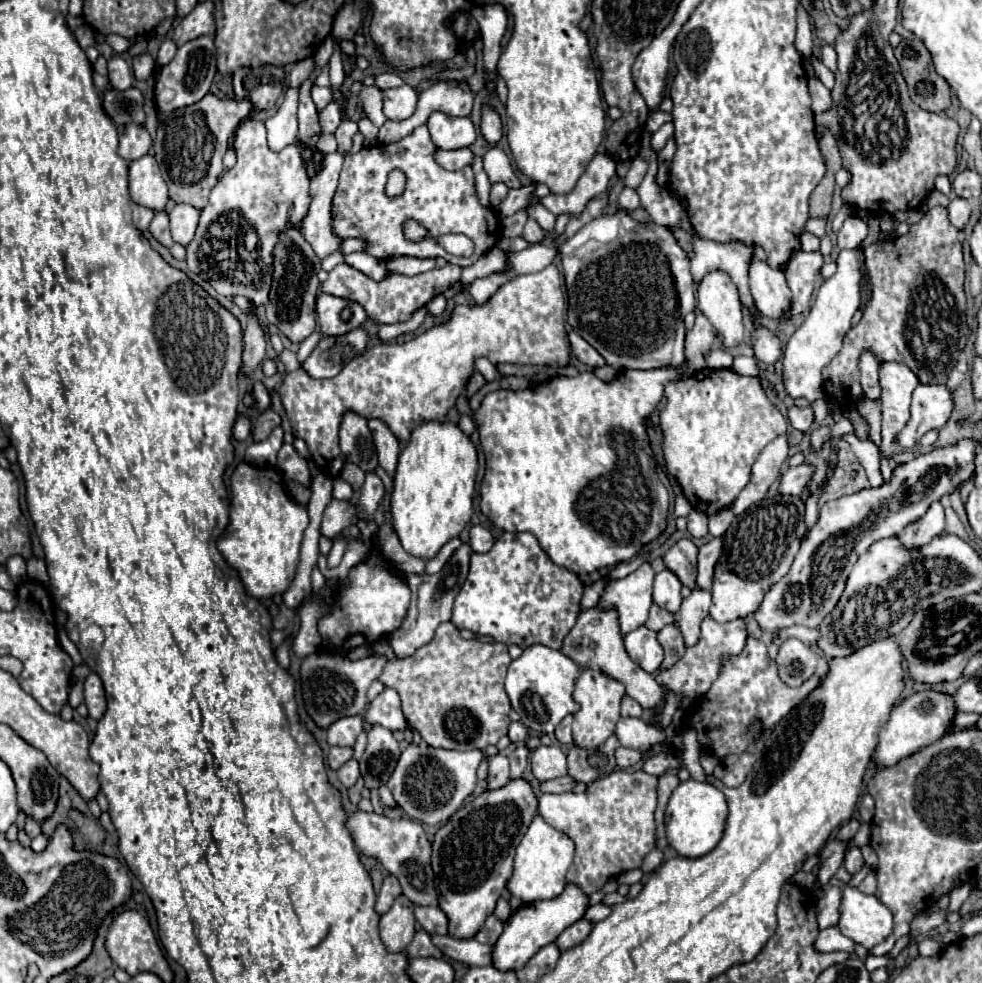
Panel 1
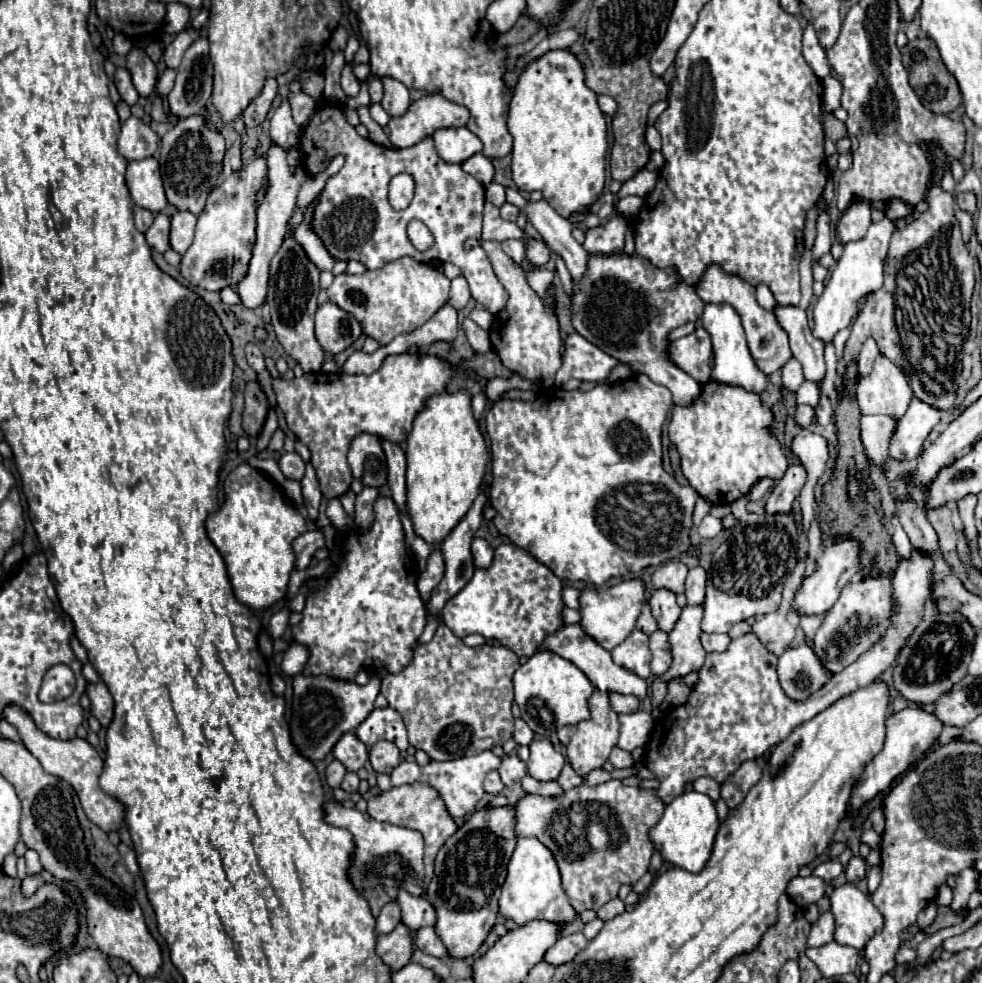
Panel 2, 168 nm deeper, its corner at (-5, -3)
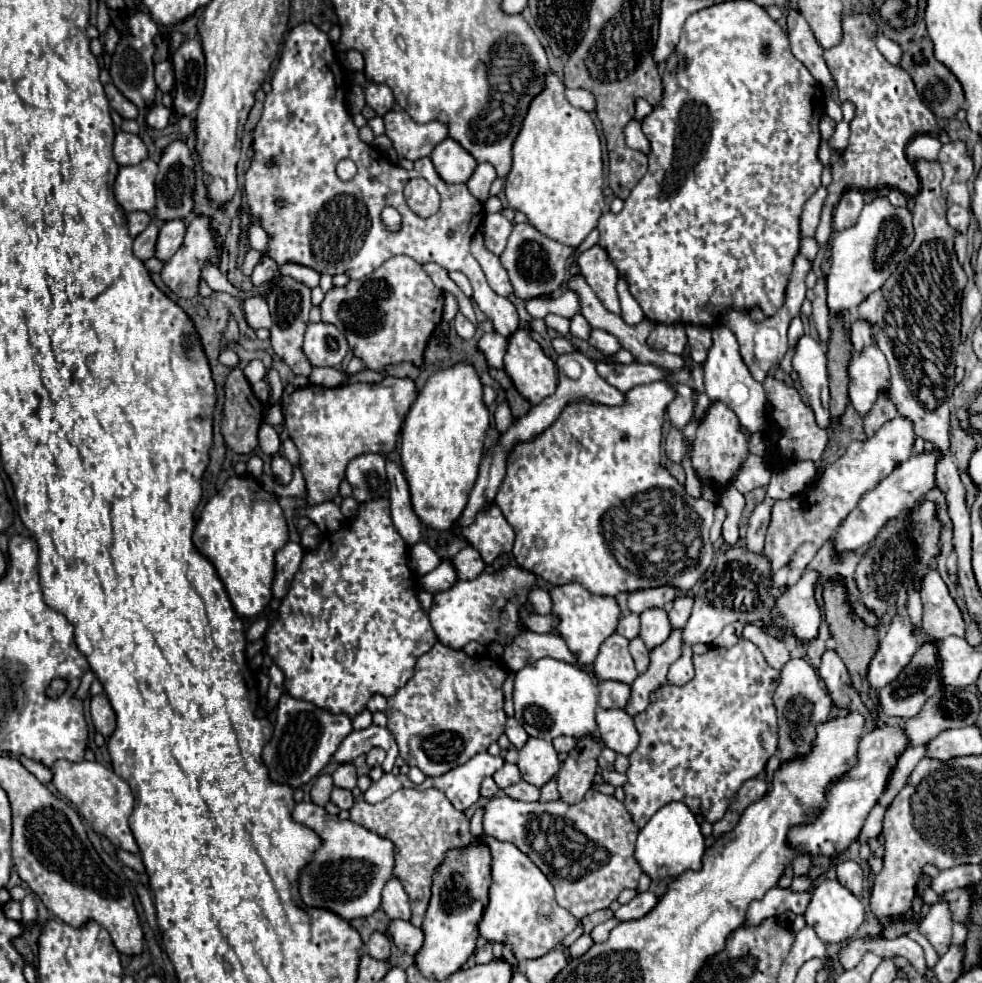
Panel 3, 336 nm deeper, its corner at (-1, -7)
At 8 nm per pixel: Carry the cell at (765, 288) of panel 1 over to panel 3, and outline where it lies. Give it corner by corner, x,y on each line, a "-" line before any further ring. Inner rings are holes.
802,335
796,341
792,367
800,377
802,389
808,395
808,403
816,415
816,421
822,429
830,427
828,411
828,373
826,373
826,353
818,339

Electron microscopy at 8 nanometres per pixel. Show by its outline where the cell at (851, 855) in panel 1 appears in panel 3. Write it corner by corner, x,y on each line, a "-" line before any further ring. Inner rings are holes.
844,861
836,867
836,873
838,873
838,881
858,897
862,891
862,869
860,869
860,865
856,861

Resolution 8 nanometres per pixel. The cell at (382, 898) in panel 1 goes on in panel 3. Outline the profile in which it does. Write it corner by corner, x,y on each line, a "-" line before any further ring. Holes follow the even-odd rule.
376,931
376,933
372,933
370,941
366,943
366,951
376,959
388,959
390,957
390,945
392,945
390,937
386,933

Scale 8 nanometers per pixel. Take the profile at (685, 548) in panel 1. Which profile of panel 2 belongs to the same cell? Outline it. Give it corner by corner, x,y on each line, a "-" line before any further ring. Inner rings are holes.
668,561
652,573
654,589
668,589
672,593
684,593
684,579
688,567
682,561

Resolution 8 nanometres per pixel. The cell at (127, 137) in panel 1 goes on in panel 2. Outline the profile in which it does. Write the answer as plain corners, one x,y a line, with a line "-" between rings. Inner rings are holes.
130,117
122,123
122,133
119,133
117,150
124,159
146,159
152,157
158,149
158,135
140,119

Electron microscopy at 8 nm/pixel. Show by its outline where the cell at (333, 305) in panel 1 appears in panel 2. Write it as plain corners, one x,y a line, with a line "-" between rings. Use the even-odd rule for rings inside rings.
324,303
322,307
318,307
314,321
316,341
330,355
342,353
362,335
358,321
354,321
354,317
350,317
348,313
342,313
342,309
338,309
338,305
334,303

